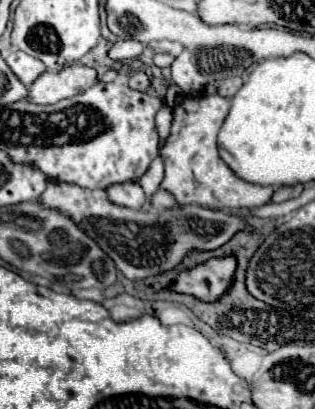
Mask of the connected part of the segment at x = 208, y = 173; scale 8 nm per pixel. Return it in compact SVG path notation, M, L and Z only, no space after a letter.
M199 95L195 99L187 97L173 109L171 135L161 149L165 161L165 179L161 183L161 189L167 189L179 205L197 203L217 209L249 209L261 207L271 201L275 187L263 187L239 179L219 157L217 133L229 113L229 107L229 99L221 95Z

